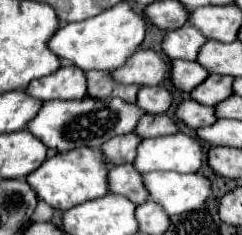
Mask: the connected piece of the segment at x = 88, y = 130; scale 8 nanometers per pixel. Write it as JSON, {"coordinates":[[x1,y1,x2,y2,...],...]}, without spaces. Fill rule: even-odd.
{"coordinates":[[83,98,83,100,49,100,43,104,39,114,29,122,27,128,31,128,31,134,35,134,47,148,53,148,57,152,67,152,79,146,91,146,99,148,103,142,129,134,137,128,141,116,145,112,137,104,129,104,121,98]]}

